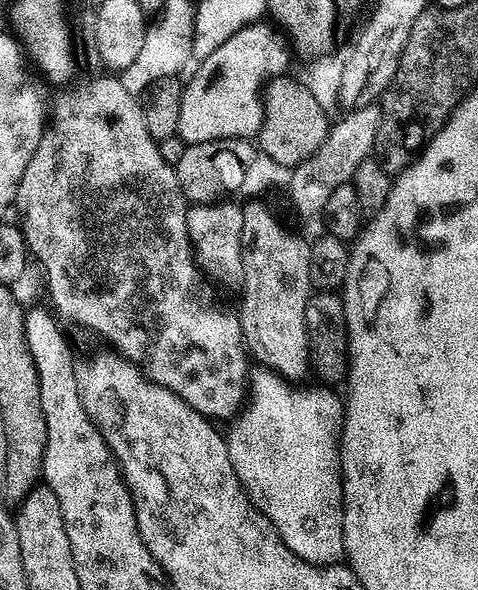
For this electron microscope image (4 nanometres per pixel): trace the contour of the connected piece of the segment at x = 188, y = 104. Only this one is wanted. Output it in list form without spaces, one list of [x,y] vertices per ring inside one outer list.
[[[266,22],[249,24],[200,61],[194,77],[185,81],[182,90],[178,136],[183,142],[188,145],[220,138],[244,140],[257,137],[262,128],[264,85],[267,80],[289,69],[286,67],[292,59],[291,49],[281,48],[273,31],[275,29]]]

